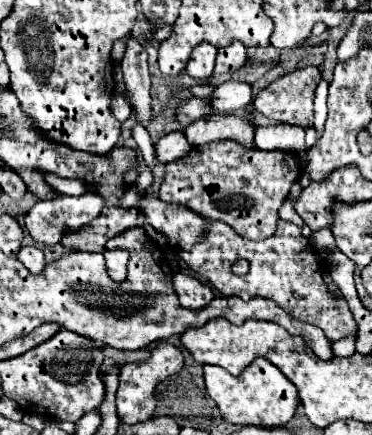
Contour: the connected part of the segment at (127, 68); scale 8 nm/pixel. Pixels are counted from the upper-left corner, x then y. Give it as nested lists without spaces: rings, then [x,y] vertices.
[[[130,35],[126,41],[126,53],[122,59],[122,73],[126,91],[132,97],[132,107],[136,109],[138,121],[148,127],[150,121],[150,73],[148,73],[148,53],[144,45]]]

